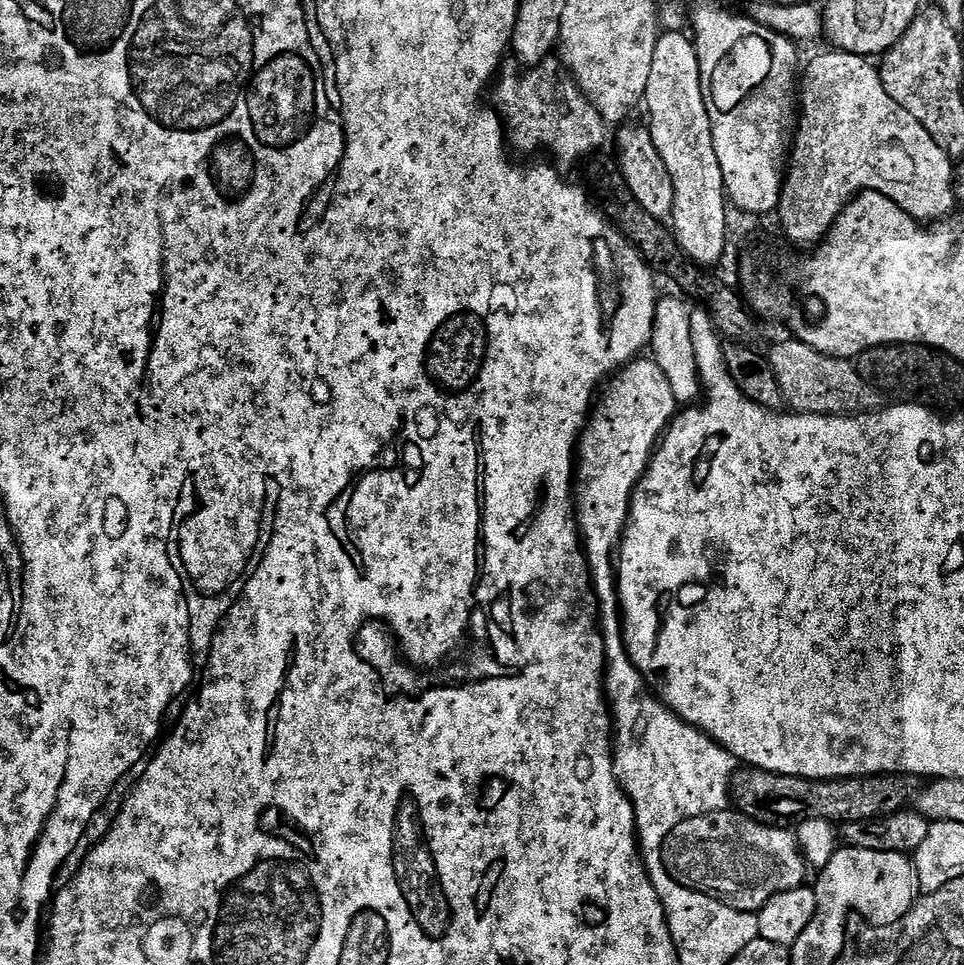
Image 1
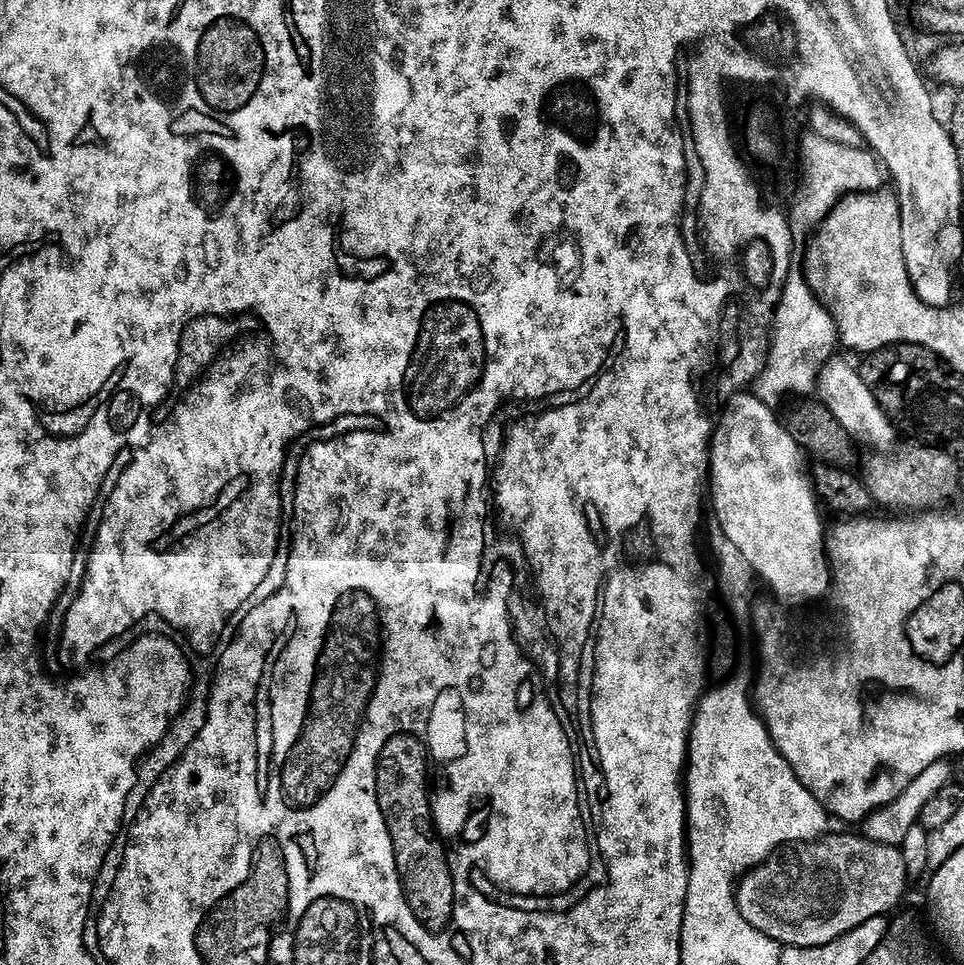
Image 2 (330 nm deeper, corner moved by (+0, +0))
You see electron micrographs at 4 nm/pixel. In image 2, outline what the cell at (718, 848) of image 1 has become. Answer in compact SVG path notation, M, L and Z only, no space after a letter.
M860 834L832 835L789 842L739 877L736 905L742 918L775 944L784 948L826 946L862 922L888 916L891 908L899 906L904 886L910 882L903 851L870 842Z

